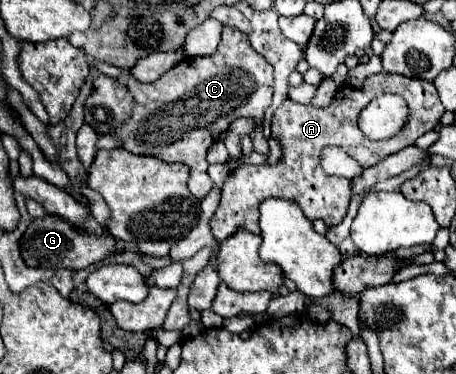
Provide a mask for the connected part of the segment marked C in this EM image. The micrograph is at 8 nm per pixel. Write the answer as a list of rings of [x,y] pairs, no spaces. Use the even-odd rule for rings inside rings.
[[[222,27],[218,49],[212,55],[182,59],[154,83],[140,83],[130,77],[126,85],[136,99],[136,107],[130,123],[112,135],[116,135],[130,153],[186,163],[190,167],[188,189],[196,199],[204,199],[212,189],[206,151],[234,119],[252,117],[258,123],[252,135],[254,149],[268,153],[268,141],[260,135],[260,123],[272,103],[272,67],[250,47],[246,35],[236,27]]]

